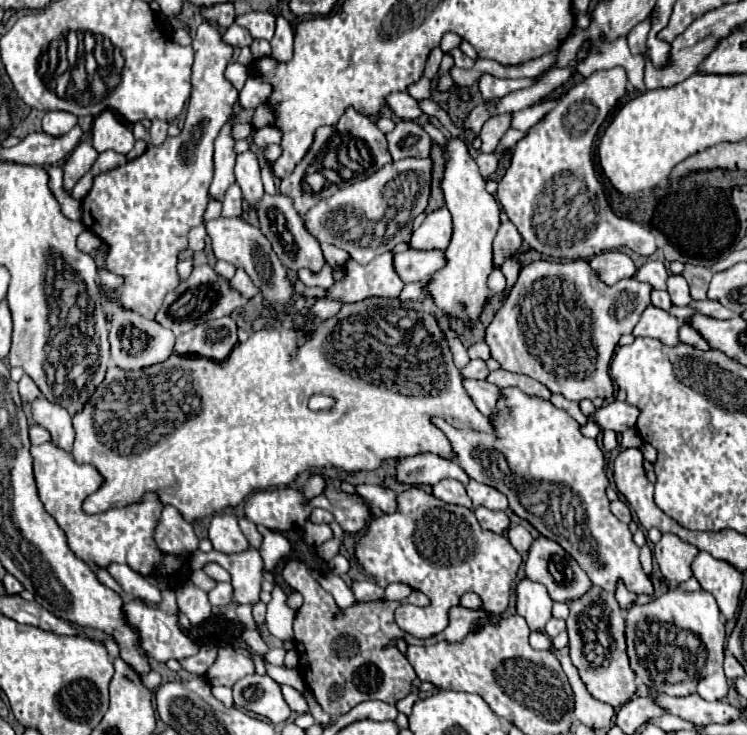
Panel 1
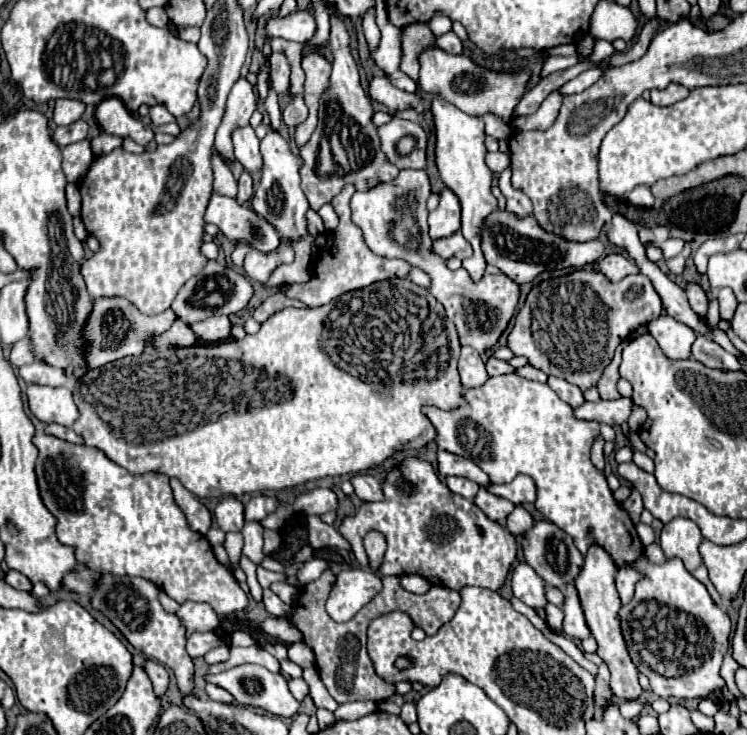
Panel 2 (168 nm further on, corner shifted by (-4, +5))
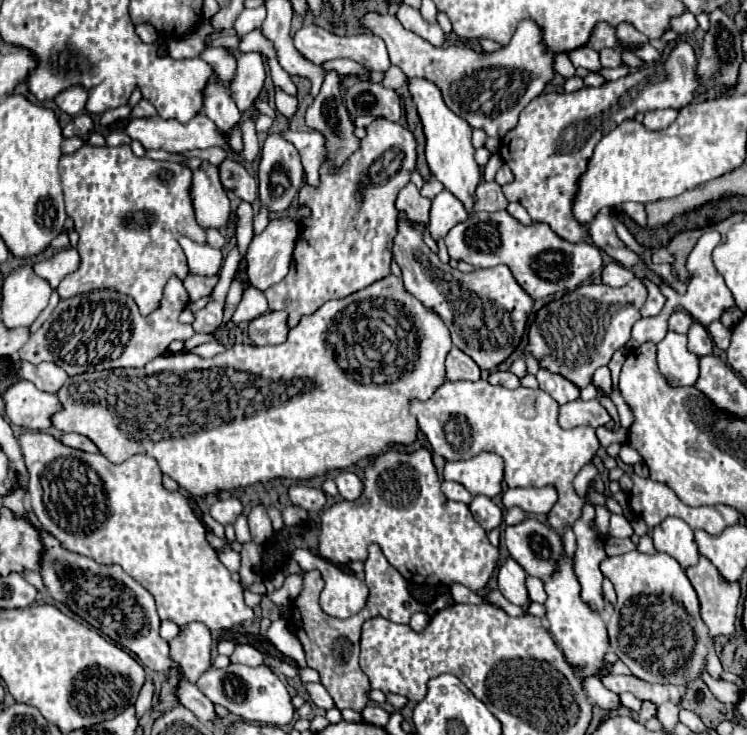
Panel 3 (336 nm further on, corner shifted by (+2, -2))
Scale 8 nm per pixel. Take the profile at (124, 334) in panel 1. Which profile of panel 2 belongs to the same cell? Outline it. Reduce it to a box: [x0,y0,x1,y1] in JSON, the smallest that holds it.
[157,320,197,350]

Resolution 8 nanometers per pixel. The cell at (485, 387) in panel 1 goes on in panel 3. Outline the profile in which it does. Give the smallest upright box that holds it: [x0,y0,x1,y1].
[445,347,481,381]

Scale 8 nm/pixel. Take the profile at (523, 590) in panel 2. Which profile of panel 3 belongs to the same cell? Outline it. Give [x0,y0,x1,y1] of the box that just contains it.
[497,559,529,607]

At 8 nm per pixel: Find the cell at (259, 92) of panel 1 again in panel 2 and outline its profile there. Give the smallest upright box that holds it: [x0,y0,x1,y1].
[271,52,289,94]

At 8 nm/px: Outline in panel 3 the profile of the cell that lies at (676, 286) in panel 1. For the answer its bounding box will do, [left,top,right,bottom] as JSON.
[689,321,713,357]

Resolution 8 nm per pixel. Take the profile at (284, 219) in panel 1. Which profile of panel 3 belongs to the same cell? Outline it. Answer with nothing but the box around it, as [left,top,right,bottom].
[259,133,303,213]

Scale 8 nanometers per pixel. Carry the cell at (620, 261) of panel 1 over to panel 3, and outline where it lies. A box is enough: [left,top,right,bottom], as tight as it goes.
[603,261,635,287]

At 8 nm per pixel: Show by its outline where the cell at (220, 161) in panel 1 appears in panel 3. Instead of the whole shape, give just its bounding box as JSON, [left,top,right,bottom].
[229,51,265,111]

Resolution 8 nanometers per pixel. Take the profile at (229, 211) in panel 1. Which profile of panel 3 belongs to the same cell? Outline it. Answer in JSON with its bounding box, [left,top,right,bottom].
[219,157,257,203]

